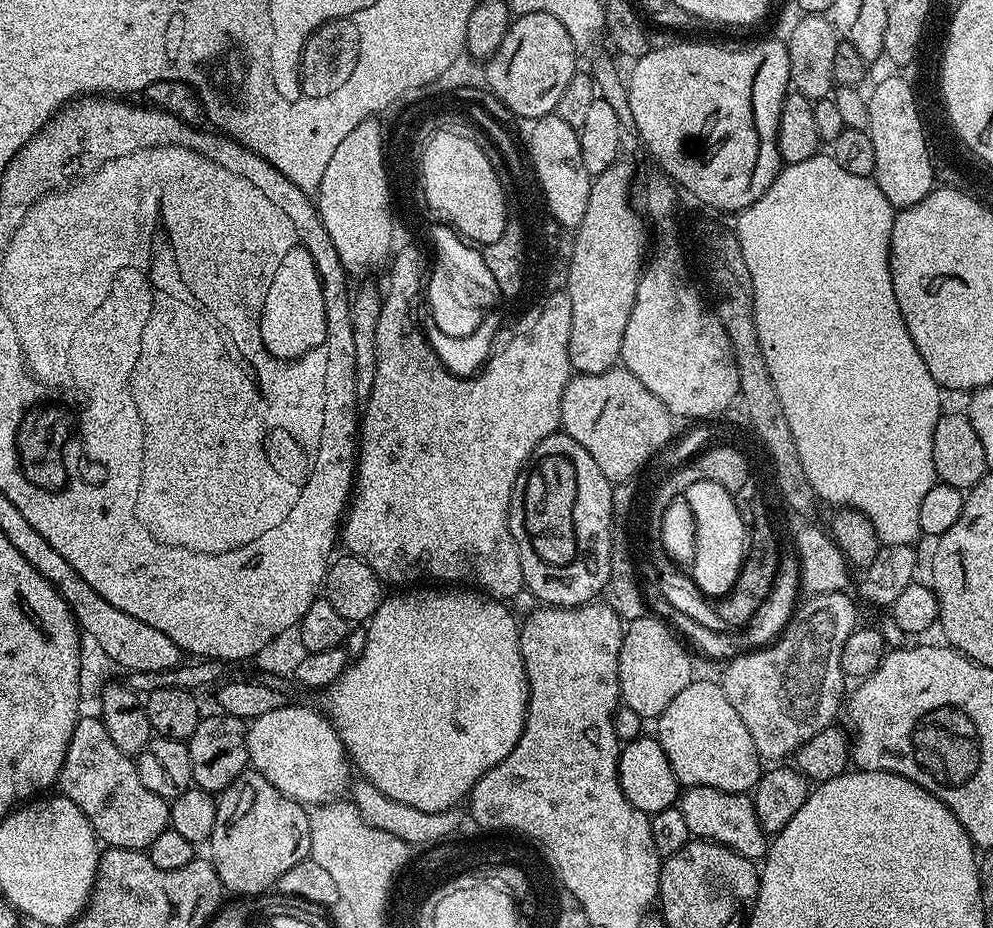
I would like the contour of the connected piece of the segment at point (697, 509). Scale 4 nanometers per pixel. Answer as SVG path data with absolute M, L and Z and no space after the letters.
M709 480L694 482L694 486L687 488L683 496L688 500L690 510L693 511L697 532L697 542L690 563L691 580L701 589L705 597L719 598L722 596L722 590L727 592L731 590L730 582L735 582L743 565L745 549L749 541L745 513L738 510L726 486L718 482Z

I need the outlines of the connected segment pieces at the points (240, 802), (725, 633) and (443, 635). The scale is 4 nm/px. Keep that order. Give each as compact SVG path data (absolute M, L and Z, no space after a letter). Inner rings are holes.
M246 770L230 787L219 793L216 802L216 817L210 847L210 859L220 883L229 893L237 892L237 897L258 897L267 893L298 862L309 859L310 856L310 822L309 809L297 800L291 800L282 794L266 778L255 770Z
M795 554L789 556L788 571L785 565L780 564L778 566L773 588L766 595L766 600L758 606L758 614L754 614L754 618L750 618L750 622L745 624L742 630L713 630L702 626L694 621L693 618L690 618L689 615L682 614L677 607L672 606L660 590L651 591L648 594L647 607L650 609L651 615L657 616L667 628L671 628L680 637L681 641L687 642L693 649L696 647L702 655L709 656L712 660L722 659L721 661L723 661L725 658L731 658L765 647L773 643L783 633L784 627L788 625L788 619L796 611L797 602L802 596L800 558Z
M412 586L407 590L400 590L397 596L392 594L385 595L384 600L378 606L378 610L372 615L371 620L367 621L366 629L368 637L366 638L365 649L362 654L353 659L348 667L344 669L343 674L337 678L328 688L323 689L322 696L324 696L324 705L322 711L328 720L336 727L336 733L340 735L340 741L344 744L344 749L348 751L348 759L352 761L355 771L359 773L363 779L368 780L382 794L387 798L392 798L396 802L406 803L417 810L430 812L447 812L455 809L456 803L460 799L467 797L471 793L472 787L481 780L490 769L498 766L510 754L510 750L514 750L514 746L518 742L518 738L524 733L524 717L528 714L528 679L524 673L524 663L522 662L522 654L520 653L520 629L518 627L518 620L512 617L512 612L507 608L507 603L501 602L499 599L493 598L487 594L481 594L476 590L469 590L464 586Z

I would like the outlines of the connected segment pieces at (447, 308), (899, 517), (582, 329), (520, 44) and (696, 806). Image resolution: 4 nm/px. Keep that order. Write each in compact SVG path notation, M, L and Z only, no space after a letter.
M438 222L430 232L432 238L432 246L434 248L434 262L428 275L428 284L434 288L436 300L430 305L430 314L436 321L437 325L441 327L446 334L451 334L455 337L465 337L467 334L472 333L474 329L480 324L479 317L467 318L463 313L468 314L484 314L491 311L498 302L501 303L502 297L498 290L494 276L490 273L490 268L486 266L483 253L472 247L451 225Z
M817 154L806 162L789 164L781 170L770 190L766 190L758 202L739 213L734 225L736 237L742 246L742 258L746 258L746 270L750 270L758 342L762 346L770 378L774 378L774 390L782 402L786 422L790 422L790 434L794 434L798 462L802 462L802 470L806 470L806 478L810 478L810 486L821 501L829 500L835 506L855 508L866 514L884 546L915 545L916 539L921 539L918 509L922 506L922 498L926 498L926 494L930 494L932 487L938 483L934 470L934 426L942 415L942 389L934 382L934 378L930 378L930 370L926 370L926 362L922 362L922 354L918 354L918 346L914 346L914 338L910 338L910 330L906 330L902 310L898 310L898 298L894 298L894 282L888 257L893 215L893 206L886 194L882 194L875 179L849 174L847 170L842 170L842 166L838 166L831 155Z
M621 158L593 179L586 215L571 237L573 256L567 282L572 315L570 362L573 373L582 376L602 374L621 363L626 322L630 322L630 310L634 310L638 282L650 248L649 229L634 207L633 197L628 197L631 192L632 164Z
M535 12L516 16L509 23L506 38L502 38L499 56L489 68L489 79L499 93L496 100L514 115L525 116L528 122L553 115L563 90L578 71L576 52L577 45L554 14Z
M694 786L684 788L679 793L678 807L682 810L682 818L686 818L686 826L693 837L723 845L753 862L763 861L768 855L770 840L762 830L751 795L714 790L710 786Z

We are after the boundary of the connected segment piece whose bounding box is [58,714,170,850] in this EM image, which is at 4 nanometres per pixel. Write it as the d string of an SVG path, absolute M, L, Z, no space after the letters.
M81 715L66 750L58 788L89 820L98 841L110 848L147 850L170 826L170 804L142 786L135 763L114 746L106 726L95 715Z

